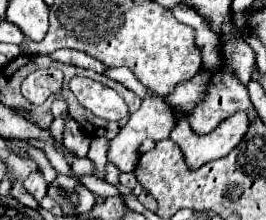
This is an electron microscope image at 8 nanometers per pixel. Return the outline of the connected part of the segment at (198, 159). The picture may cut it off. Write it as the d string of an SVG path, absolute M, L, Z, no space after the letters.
M179 114L177 128L173 130L171 140L183 150L187 166L191 166L191 170L197 170L213 158L223 158L225 154L229 154L241 142L243 134L247 132L247 126L247 116L237 114L219 124L219 128L211 132L211 136L199 136L191 130L187 114Z

